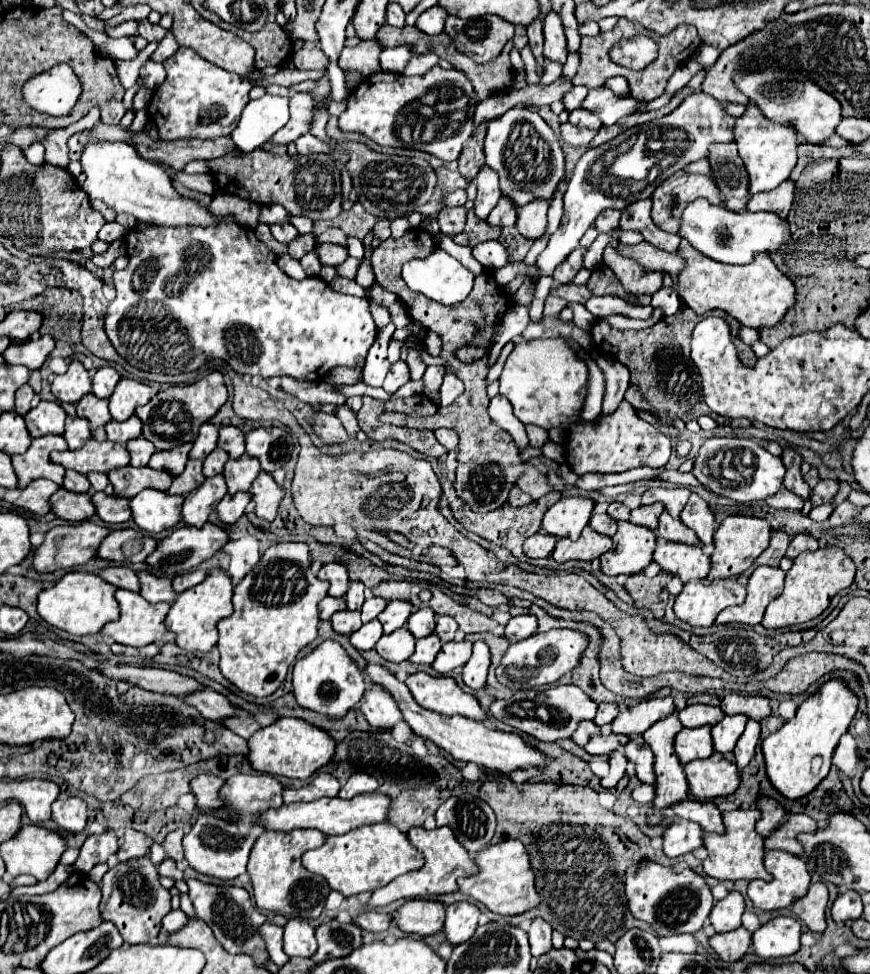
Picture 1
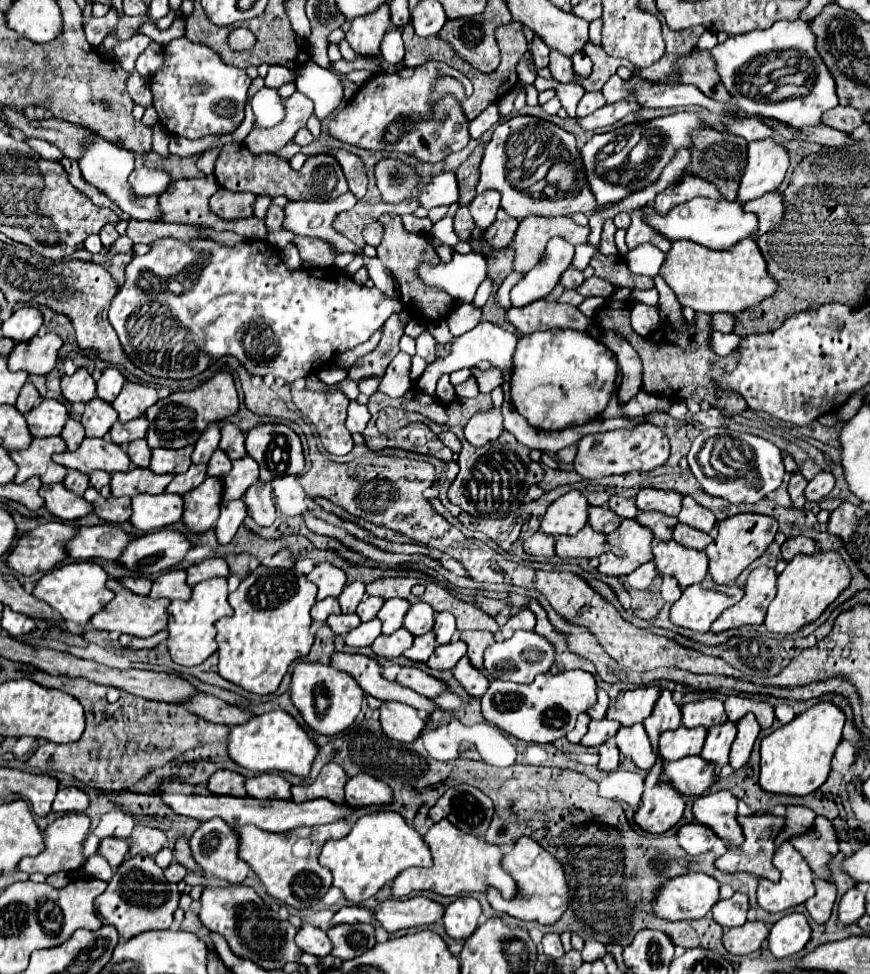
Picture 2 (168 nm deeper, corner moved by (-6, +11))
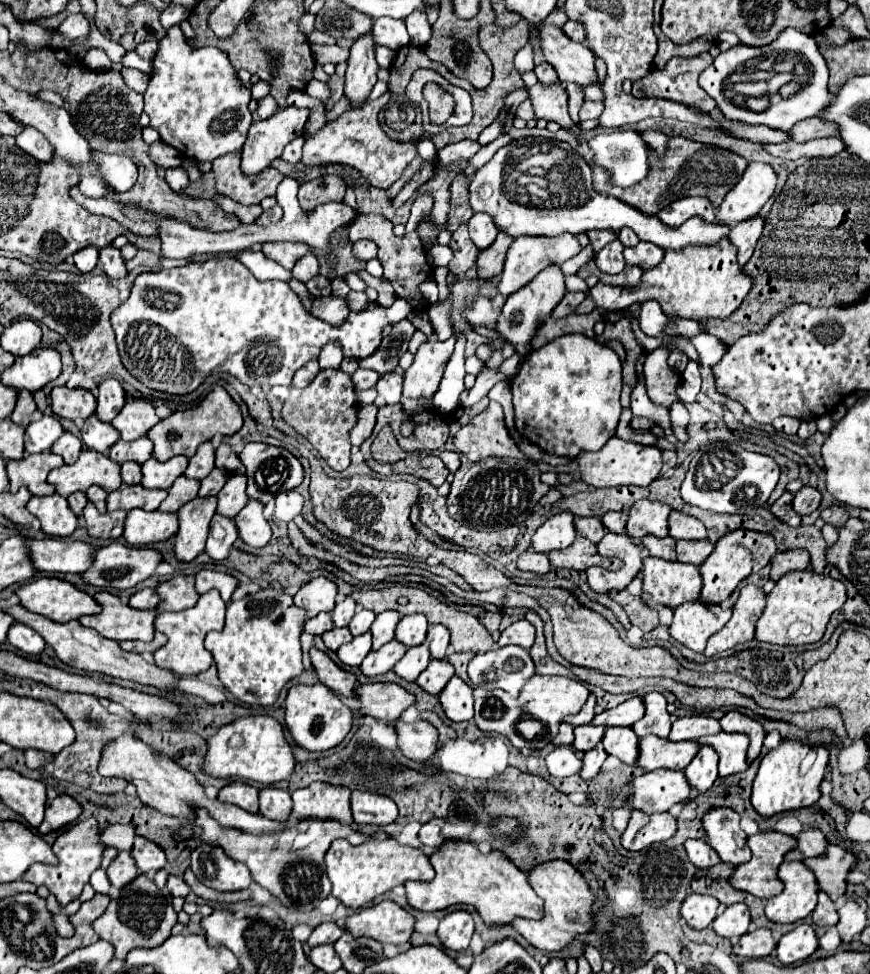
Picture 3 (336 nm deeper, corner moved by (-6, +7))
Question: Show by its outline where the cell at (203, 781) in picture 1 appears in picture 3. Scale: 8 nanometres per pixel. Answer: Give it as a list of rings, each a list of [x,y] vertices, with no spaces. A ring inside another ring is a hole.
[[[231,781],[229,785],[225,785],[217,799],[223,803],[233,803],[249,813],[257,813],[259,811],[259,803],[257,803],[257,791],[255,787],[243,783],[243,781]]]

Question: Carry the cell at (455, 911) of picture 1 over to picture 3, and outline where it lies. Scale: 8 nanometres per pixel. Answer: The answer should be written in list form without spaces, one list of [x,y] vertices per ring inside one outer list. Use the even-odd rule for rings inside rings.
[[[451,911],[439,921],[437,935],[447,949],[463,951],[469,947],[473,931],[475,931],[475,923],[469,911]]]

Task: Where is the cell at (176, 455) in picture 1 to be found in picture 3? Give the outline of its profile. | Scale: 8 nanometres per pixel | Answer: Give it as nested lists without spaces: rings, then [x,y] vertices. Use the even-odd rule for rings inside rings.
[[[153,457],[143,463],[143,487],[149,489],[169,489],[169,485],[185,473],[189,465],[187,457],[173,457],[169,461],[155,461]]]

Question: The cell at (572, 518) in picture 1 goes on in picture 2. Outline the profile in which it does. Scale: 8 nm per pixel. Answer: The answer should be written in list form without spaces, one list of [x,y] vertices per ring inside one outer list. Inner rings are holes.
[[[569,491],[547,509],[541,531],[553,537],[577,535],[587,525],[587,509],[587,499],[579,491]]]

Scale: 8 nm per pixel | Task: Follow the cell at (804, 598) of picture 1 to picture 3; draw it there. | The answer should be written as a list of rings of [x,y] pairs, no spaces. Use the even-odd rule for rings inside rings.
[[[803,569],[795,573],[785,573],[767,595],[767,605],[757,621],[755,639],[773,645],[805,645],[815,643],[823,637],[825,627],[833,611],[845,603],[845,587],[839,579],[831,575],[815,573],[813,569]]]

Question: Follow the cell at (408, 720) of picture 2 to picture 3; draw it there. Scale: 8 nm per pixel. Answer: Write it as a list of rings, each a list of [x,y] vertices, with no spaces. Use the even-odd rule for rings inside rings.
[[[401,719],[395,721],[397,745],[407,759],[427,761],[437,749],[437,729],[423,719],[413,723],[405,723]]]

